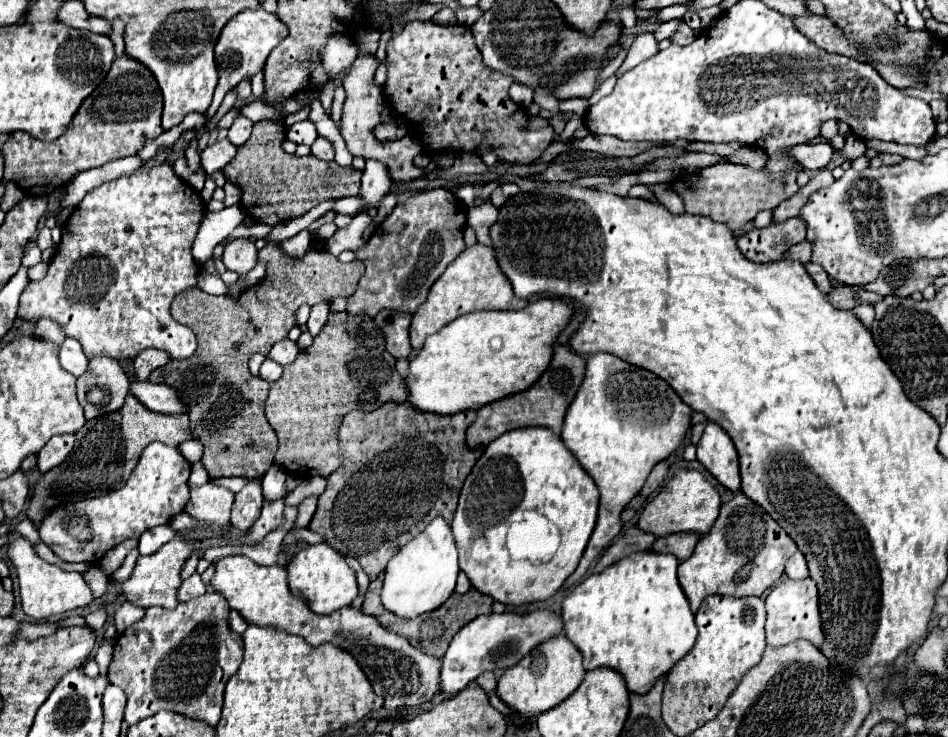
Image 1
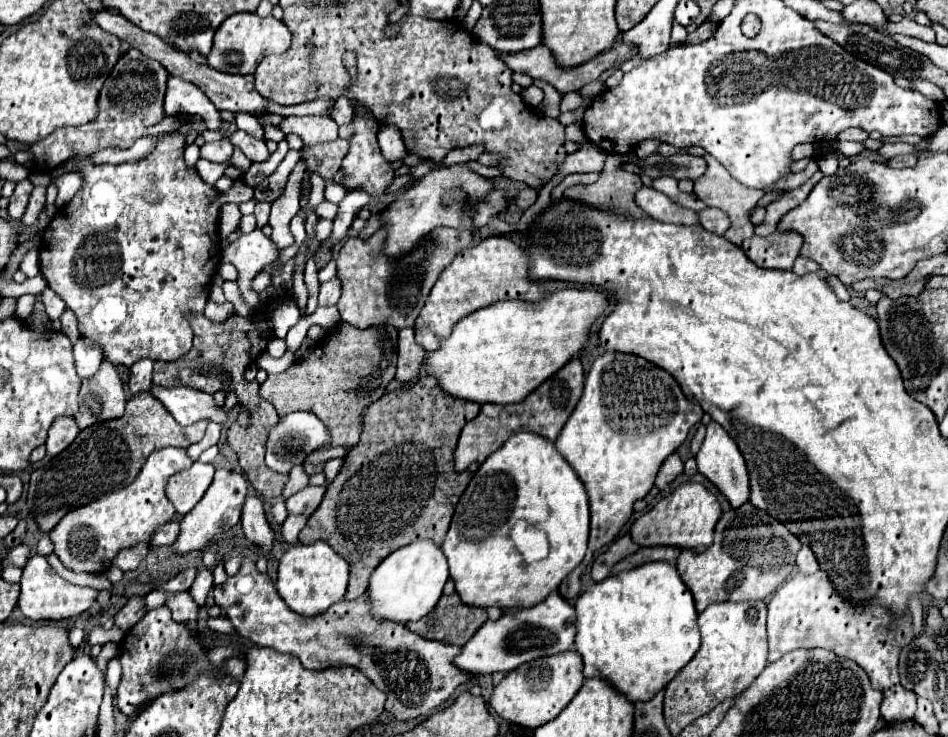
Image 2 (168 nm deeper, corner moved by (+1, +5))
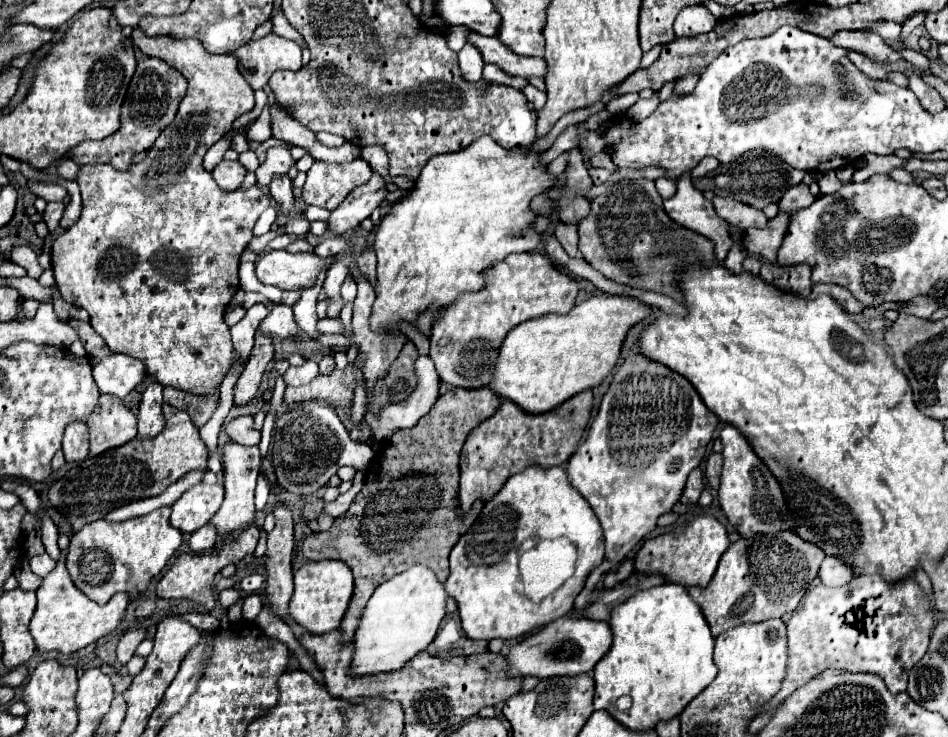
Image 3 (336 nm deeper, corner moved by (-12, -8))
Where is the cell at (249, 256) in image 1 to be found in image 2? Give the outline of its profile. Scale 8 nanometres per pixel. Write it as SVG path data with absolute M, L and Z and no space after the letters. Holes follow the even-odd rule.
M255 229L249 235L239 235L237 241L233 241L221 261L233 263L239 271L239 287L251 287L253 277L267 265L271 265L279 255L279 249L273 245L269 237L261 233L261 229Z

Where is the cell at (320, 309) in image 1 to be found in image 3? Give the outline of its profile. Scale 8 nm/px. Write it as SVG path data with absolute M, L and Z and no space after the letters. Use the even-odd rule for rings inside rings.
M350 274L346 276L346 280L342 284L342 298L344 298L344 304L354 302L354 298L356 298L356 282L354 282L354 278Z

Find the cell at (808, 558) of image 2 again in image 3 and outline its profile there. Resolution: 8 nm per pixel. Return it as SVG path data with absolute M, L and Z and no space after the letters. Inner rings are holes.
M826 556L818 576L826 586L844 586L856 578L856 570L852 570L852 564L844 564L836 556Z

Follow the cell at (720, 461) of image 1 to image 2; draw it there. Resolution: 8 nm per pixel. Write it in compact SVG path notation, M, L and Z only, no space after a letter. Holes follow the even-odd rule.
M711 421L707 425L707 435L705 441L697 453L697 469L709 479L713 481L719 491L729 499L731 507L739 507L749 499L749 475L747 475L747 467L745 467L745 459L739 451L739 447L735 445L735 441L729 437L729 433L715 421Z

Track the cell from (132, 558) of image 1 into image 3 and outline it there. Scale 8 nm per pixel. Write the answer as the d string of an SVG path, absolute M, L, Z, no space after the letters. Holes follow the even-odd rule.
M68 549L61 551L61 557L56 562L56 568L44 578L38 594L38 606L34 612L34 618L30 622L30 634L36 642L36 648L40 654L46 652L60 652L60 654L70 654L76 652L110 632L118 628L118 624L124 620L126 606L128 606L128 594L120 592L116 594L108 604L100 606L92 602L88 596L84 596L72 582L70 574L66 569L66 557Z

